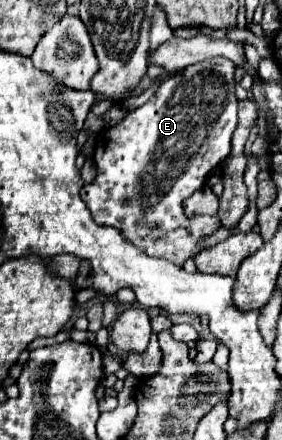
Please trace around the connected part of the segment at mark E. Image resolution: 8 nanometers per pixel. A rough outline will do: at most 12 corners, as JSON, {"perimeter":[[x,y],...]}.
{"perimeter":[[226,57],[98,133],[98,225],[182,267],[218,215],[182,201],[230,155]]}

